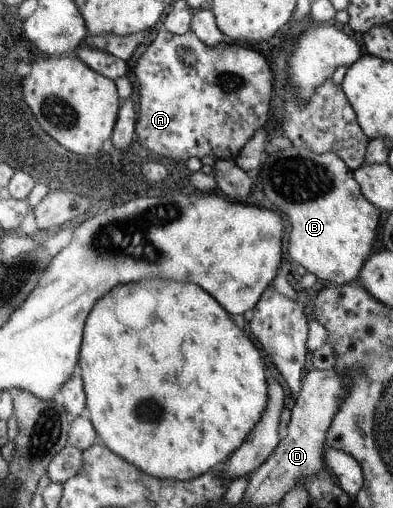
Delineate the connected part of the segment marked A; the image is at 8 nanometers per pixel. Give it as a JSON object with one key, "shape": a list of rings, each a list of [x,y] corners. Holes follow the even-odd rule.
{"shape":[[[163,27],[160,28],[156,38],[146,47],[146,51],[144,51],[142,56],[138,59],[134,69],[134,75],[136,75],[136,81],[138,81],[138,99],[140,99],[140,101],[138,101],[138,121],[136,123],[135,133],[142,147],[145,147],[148,151],[154,153],[154,155],[162,155],[162,157],[168,157],[168,159],[175,159],[177,162],[179,160],[187,161],[187,159],[190,158],[198,158],[200,160],[202,157],[206,157],[206,155],[210,155],[210,157],[216,160],[236,161],[240,150],[248,143],[248,140],[260,130],[260,127],[266,123],[266,119],[268,119],[270,101],[272,101],[272,71],[270,71],[270,65],[268,65],[268,61],[264,59],[264,55],[250,46],[244,47],[242,44],[228,41],[210,47],[192,30],[184,35],[174,35]],[[188,48],[196,53],[197,61],[192,67],[186,67],[182,59],[178,60],[178,50],[183,49],[188,51]]]}

